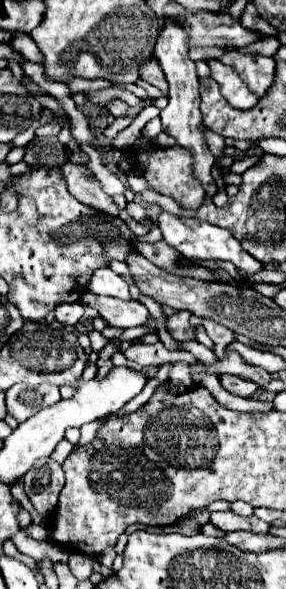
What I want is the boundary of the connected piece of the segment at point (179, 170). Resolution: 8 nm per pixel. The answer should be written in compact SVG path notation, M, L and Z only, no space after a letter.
M182 146L152 148L150 166L144 178L156 192L174 198L182 208L198 210L204 202L204 188L192 174L192 154Z

